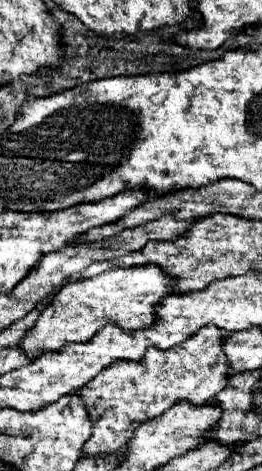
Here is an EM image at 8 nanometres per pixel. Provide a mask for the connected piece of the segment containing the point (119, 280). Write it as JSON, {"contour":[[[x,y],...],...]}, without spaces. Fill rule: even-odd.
{"contour":[[[156,264],[136,266],[136,268],[116,268],[82,280],[76,284],[66,284],[52,300],[52,304],[40,314],[36,326],[24,336],[22,348],[30,358],[38,358],[46,350],[62,348],[70,342],[90,340],[104,324],[118,324],[126,332],[136,332],[148,328],[156,320],[154,306],[160,298],[168,296],[168,276],[156,268]]]}

